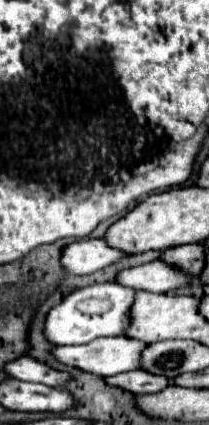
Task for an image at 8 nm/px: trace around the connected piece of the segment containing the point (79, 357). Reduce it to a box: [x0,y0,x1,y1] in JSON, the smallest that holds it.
[50,335,146,377]

